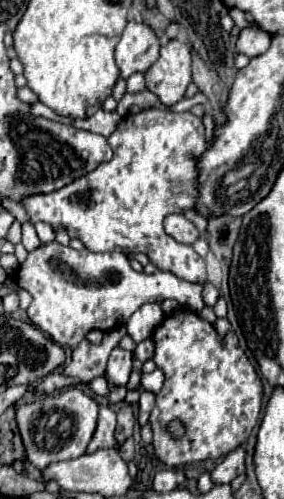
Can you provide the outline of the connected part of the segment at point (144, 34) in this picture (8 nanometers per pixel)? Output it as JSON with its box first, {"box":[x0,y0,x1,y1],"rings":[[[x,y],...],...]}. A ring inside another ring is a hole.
{"box":[116,22,160,78],"rings":[[[128,22],[116,46],[116,64],[122,78],[134,72],[146,72],[158,60],[160,40],[156,32],[144,22]]]}

